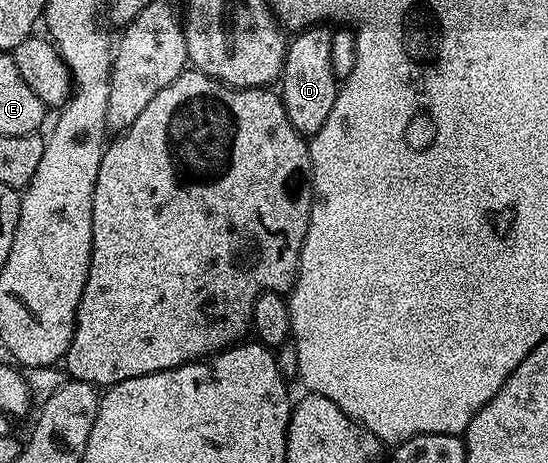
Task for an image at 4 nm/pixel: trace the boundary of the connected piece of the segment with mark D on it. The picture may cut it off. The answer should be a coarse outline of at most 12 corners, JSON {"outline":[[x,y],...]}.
{"outline":[[320,23],[287,42],[281,96],[289,123],[321,131],[339,85],[332,30]]}

